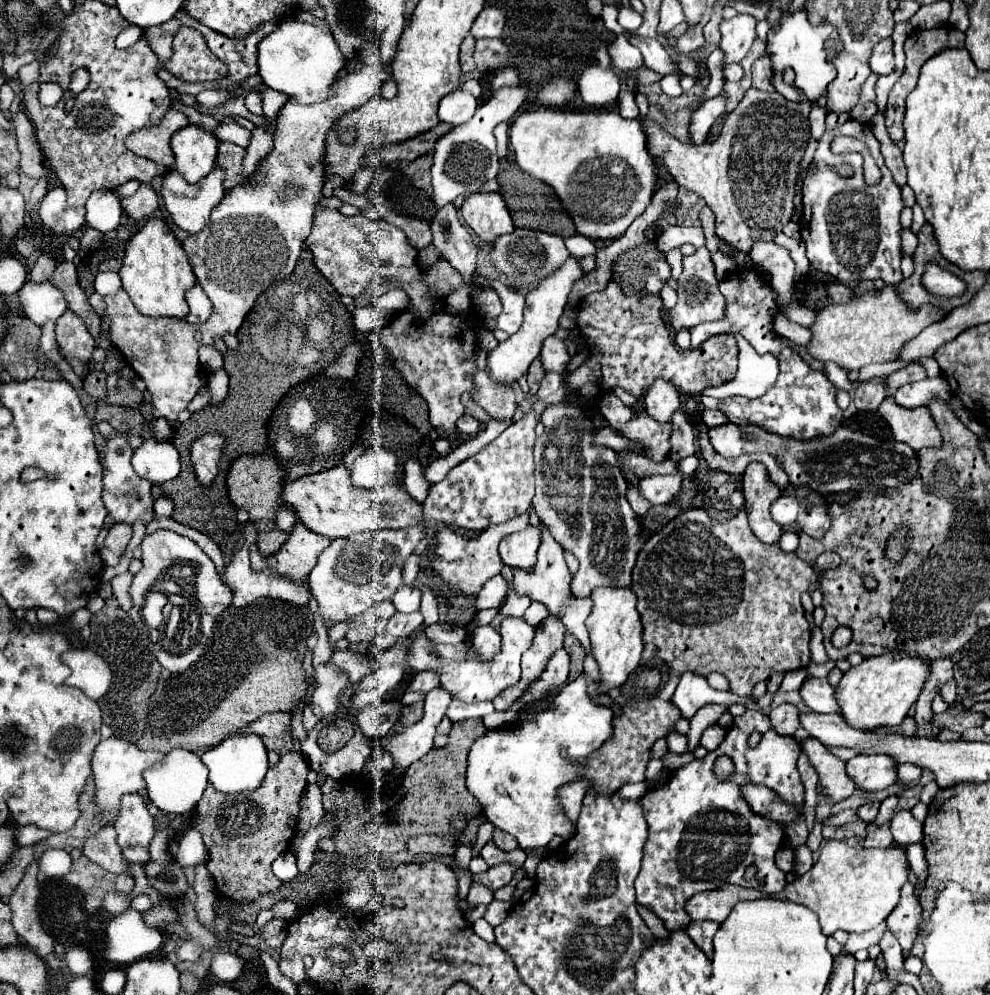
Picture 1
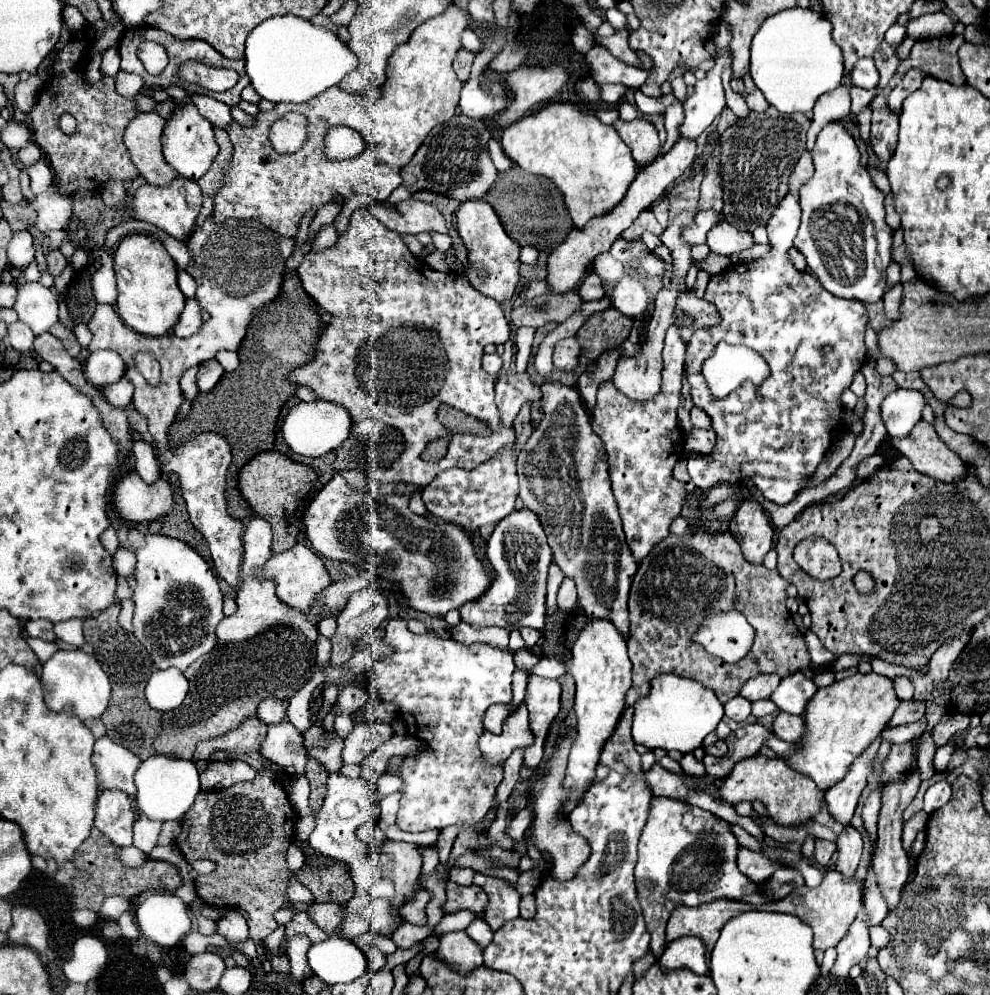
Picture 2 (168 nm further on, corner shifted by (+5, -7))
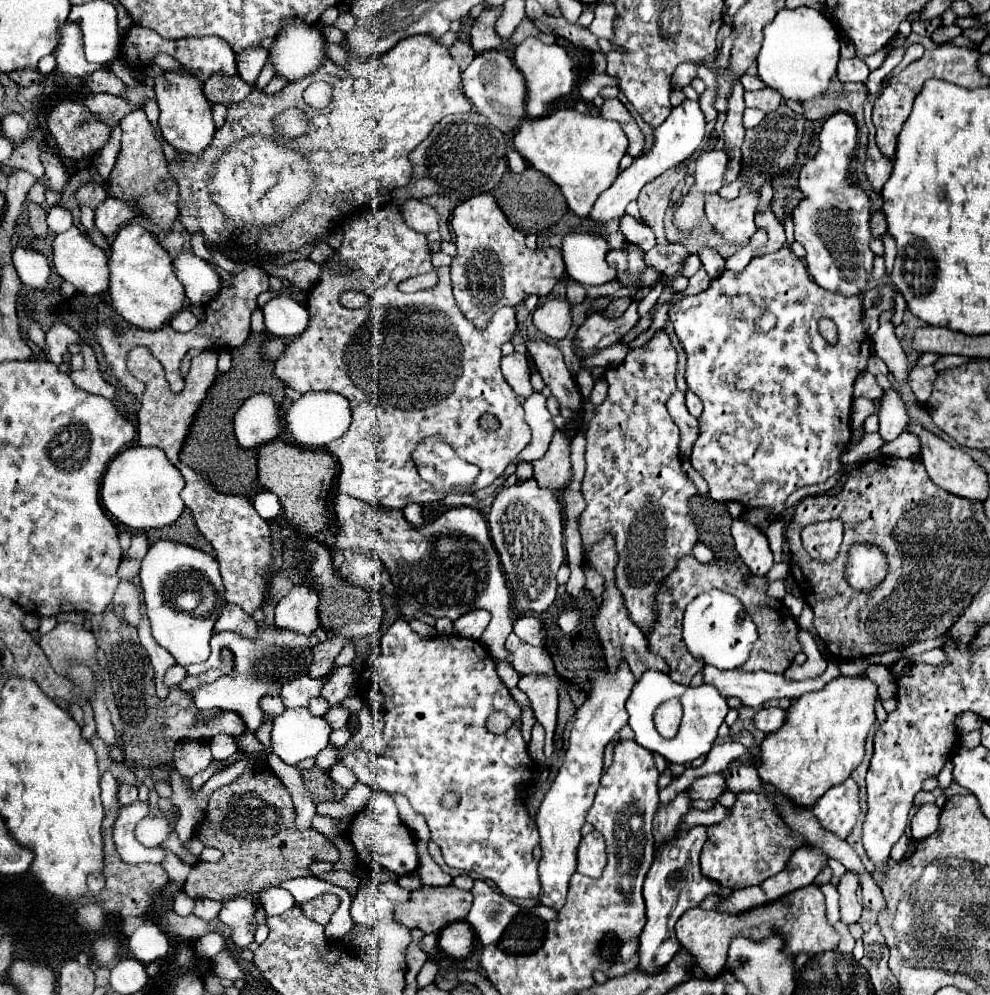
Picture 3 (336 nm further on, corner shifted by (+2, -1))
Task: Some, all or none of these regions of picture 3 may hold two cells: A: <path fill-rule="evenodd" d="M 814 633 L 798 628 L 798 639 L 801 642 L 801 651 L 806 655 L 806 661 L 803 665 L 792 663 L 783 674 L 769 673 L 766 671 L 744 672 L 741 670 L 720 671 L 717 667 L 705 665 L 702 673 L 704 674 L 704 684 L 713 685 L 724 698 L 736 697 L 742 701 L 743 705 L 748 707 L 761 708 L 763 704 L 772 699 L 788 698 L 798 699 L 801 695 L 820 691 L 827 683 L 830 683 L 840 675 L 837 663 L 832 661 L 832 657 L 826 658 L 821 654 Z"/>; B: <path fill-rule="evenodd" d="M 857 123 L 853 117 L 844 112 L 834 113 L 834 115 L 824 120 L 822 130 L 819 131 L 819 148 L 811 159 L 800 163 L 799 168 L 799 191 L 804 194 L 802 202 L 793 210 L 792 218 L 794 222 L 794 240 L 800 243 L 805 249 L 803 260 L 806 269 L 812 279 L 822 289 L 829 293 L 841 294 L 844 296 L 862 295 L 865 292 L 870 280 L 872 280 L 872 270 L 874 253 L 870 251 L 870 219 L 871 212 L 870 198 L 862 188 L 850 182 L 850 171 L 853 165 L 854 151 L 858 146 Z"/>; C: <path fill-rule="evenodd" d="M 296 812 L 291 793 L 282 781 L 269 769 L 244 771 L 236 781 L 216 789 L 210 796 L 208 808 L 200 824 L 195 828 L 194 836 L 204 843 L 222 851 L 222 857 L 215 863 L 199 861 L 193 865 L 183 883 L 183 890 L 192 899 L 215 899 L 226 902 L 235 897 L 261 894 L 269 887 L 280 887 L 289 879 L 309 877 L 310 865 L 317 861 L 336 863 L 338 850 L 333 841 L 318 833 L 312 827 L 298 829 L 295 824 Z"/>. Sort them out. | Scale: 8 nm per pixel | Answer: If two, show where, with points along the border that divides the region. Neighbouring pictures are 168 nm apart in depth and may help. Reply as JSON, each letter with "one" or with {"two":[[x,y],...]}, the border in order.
{"A":{"two":[[827,658],[825,670],[818,676],[792,679],[782,674]]},"B":"one","C":"one"}

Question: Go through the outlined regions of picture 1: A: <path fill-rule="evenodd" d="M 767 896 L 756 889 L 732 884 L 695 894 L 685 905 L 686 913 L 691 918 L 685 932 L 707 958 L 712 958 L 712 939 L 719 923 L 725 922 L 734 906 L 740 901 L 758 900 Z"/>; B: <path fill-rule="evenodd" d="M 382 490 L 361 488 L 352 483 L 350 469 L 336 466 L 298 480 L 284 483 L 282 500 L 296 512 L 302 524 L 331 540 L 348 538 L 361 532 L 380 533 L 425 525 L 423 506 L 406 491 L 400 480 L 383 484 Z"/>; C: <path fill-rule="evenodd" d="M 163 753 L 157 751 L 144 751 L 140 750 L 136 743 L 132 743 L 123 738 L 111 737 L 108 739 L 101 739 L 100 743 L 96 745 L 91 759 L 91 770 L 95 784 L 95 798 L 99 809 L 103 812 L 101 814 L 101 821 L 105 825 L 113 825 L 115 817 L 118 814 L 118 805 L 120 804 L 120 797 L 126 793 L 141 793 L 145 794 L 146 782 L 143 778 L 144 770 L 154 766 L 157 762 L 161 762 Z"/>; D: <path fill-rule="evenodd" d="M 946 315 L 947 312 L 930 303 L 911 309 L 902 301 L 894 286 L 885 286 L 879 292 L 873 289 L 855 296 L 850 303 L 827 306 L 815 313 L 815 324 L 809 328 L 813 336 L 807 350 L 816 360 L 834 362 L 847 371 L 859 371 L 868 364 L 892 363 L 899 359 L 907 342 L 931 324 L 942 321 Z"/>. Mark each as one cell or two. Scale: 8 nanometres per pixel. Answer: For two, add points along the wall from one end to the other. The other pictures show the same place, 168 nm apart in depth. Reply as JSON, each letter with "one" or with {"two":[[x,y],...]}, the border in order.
{"A":{"two":[[691,921],[709,919],[718,923]]},"B":"one","C":"one","D":"one"}

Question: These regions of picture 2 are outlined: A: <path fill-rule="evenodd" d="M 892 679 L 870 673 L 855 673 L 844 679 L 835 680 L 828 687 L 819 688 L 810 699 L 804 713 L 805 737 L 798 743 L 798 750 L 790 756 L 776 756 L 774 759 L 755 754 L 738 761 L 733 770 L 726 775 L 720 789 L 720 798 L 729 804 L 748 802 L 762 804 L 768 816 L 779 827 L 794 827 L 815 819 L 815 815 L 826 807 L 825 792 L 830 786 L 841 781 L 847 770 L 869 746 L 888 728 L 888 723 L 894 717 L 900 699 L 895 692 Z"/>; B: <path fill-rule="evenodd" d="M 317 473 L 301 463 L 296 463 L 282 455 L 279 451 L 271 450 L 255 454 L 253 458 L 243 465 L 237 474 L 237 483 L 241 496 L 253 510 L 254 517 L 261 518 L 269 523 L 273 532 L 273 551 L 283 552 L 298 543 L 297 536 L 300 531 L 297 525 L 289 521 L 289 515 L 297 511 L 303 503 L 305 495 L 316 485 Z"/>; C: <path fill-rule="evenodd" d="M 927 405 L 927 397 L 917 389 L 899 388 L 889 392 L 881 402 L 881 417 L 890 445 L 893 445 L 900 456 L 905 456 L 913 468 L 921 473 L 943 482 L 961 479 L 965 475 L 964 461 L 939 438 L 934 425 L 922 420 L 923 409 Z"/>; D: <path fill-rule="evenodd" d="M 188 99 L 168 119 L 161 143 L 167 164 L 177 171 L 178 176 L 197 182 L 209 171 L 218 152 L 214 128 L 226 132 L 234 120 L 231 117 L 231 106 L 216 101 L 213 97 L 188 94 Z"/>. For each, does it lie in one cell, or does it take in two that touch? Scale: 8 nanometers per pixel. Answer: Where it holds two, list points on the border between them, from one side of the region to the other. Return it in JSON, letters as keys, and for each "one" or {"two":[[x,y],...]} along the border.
{"A":{"two":[[784,757],[783,759],[789,765],[806,774],[824,792]]},"B":"one","C":{"two":[[922,420],[904,436],[889,438]]},"D":{"two":[[188,100],[199,113],[214,127]]}}

